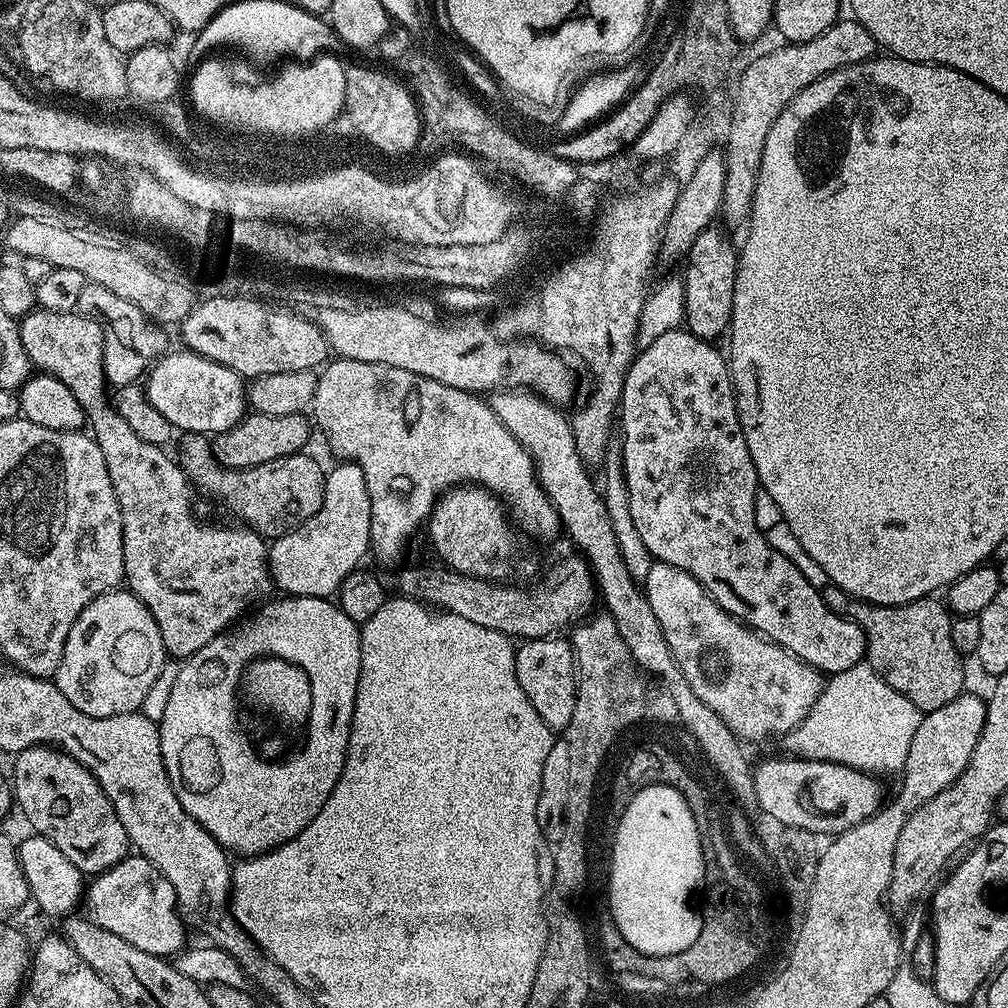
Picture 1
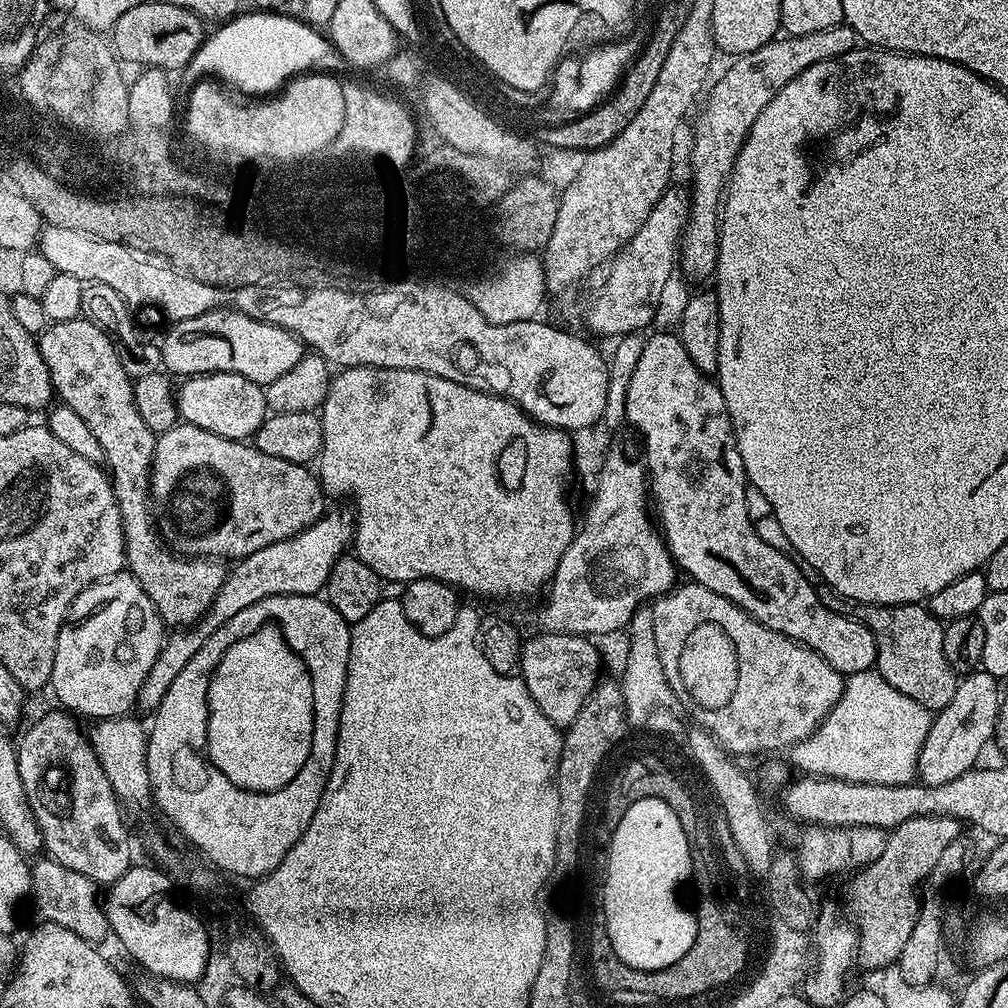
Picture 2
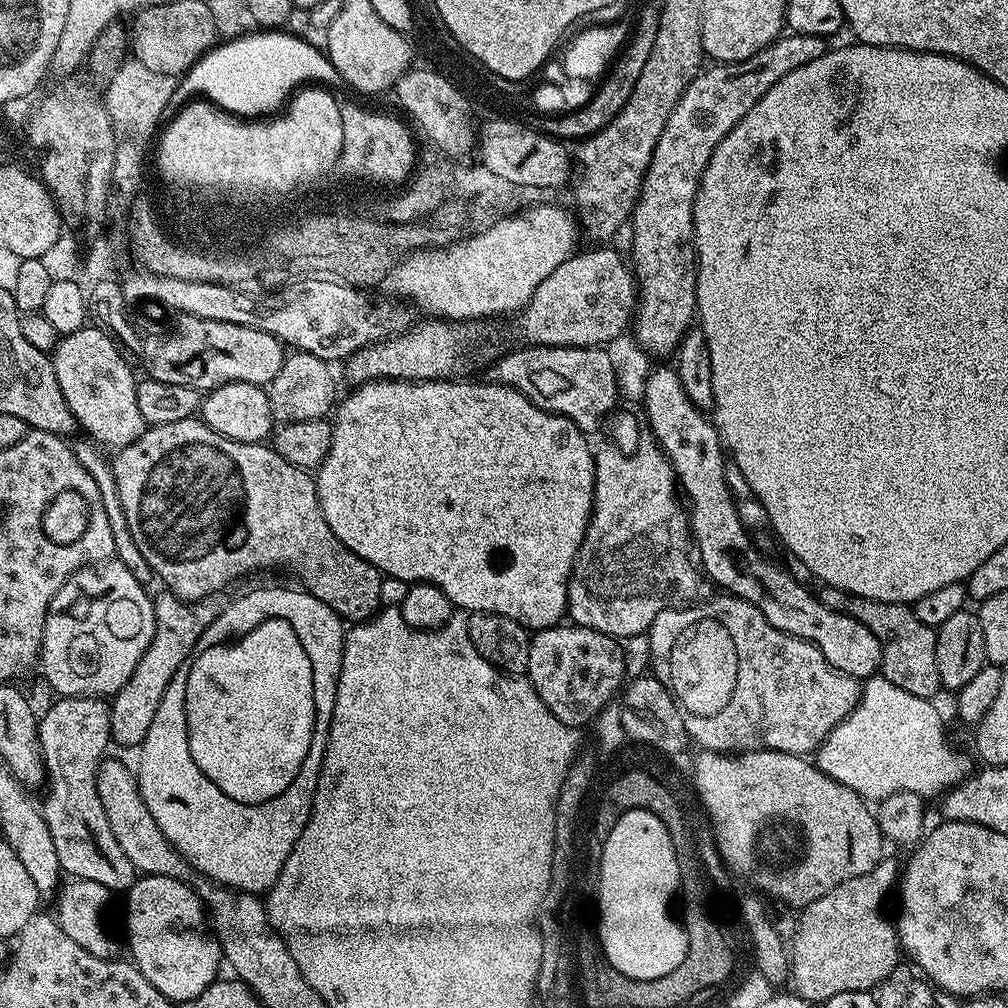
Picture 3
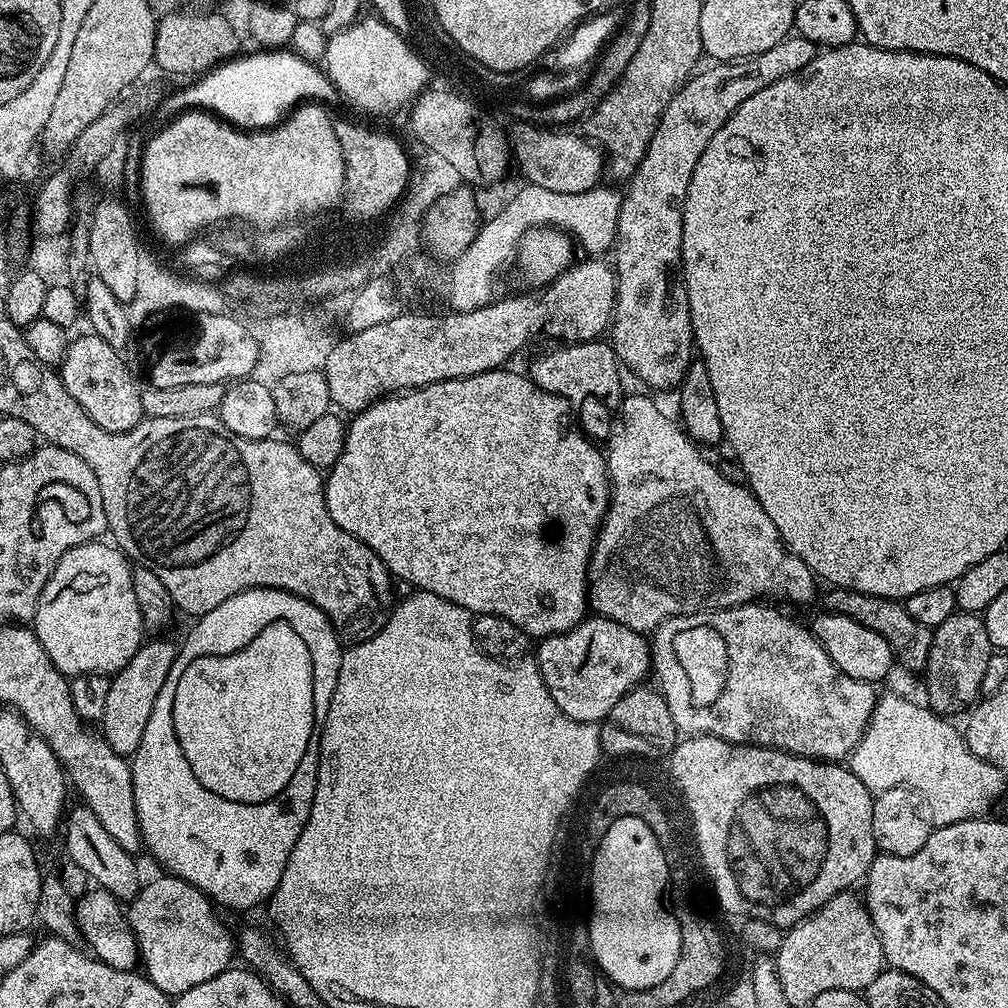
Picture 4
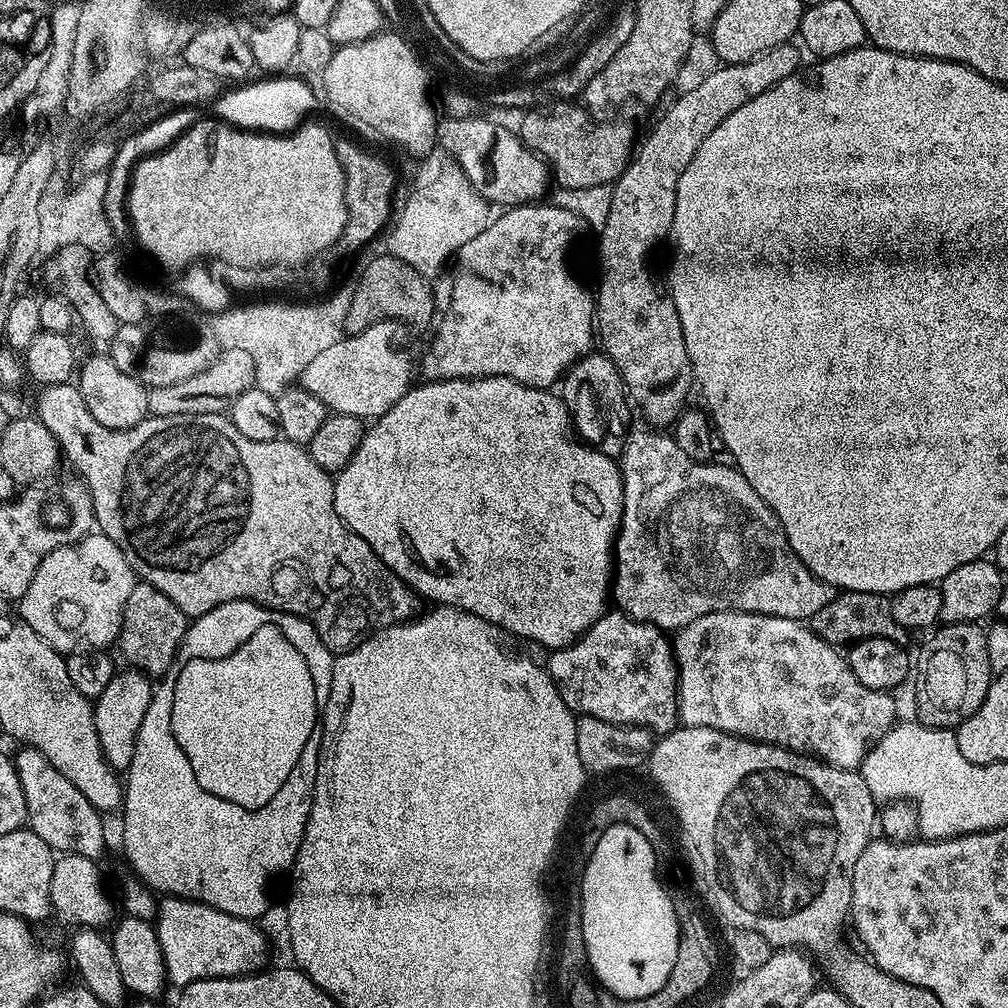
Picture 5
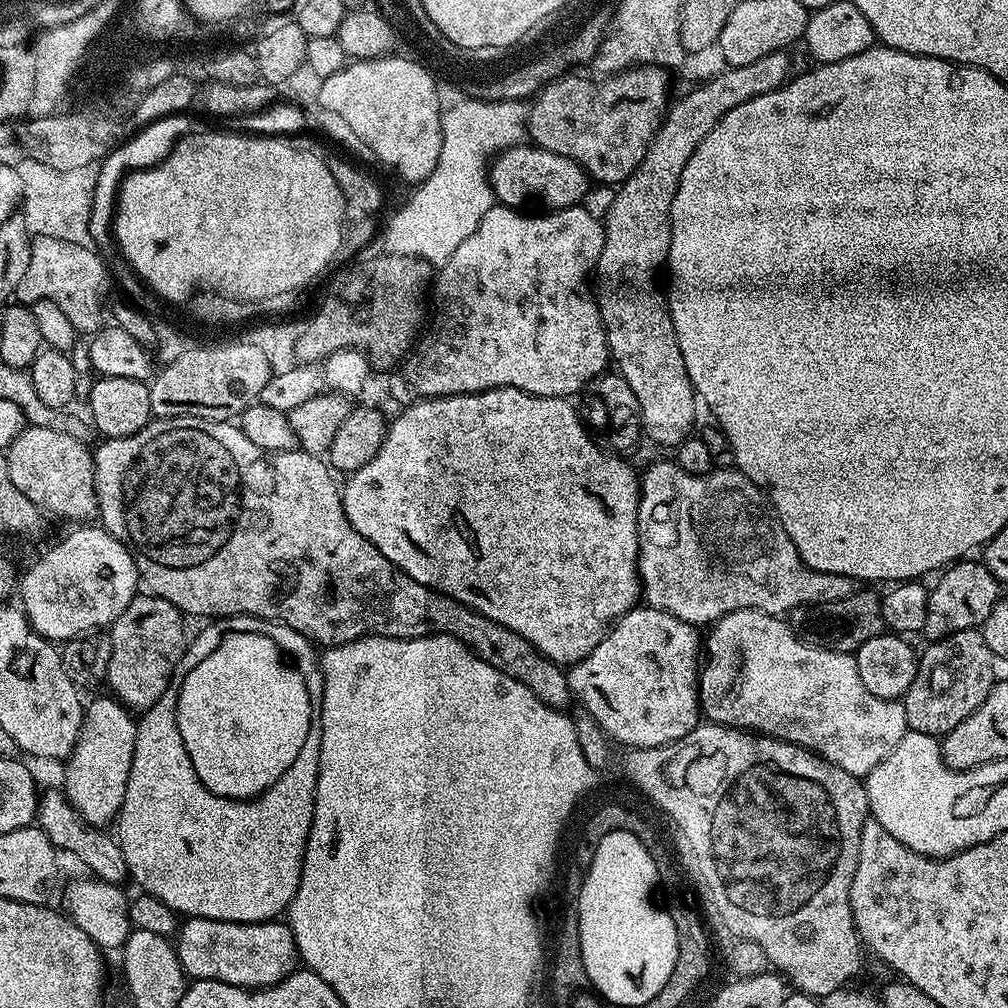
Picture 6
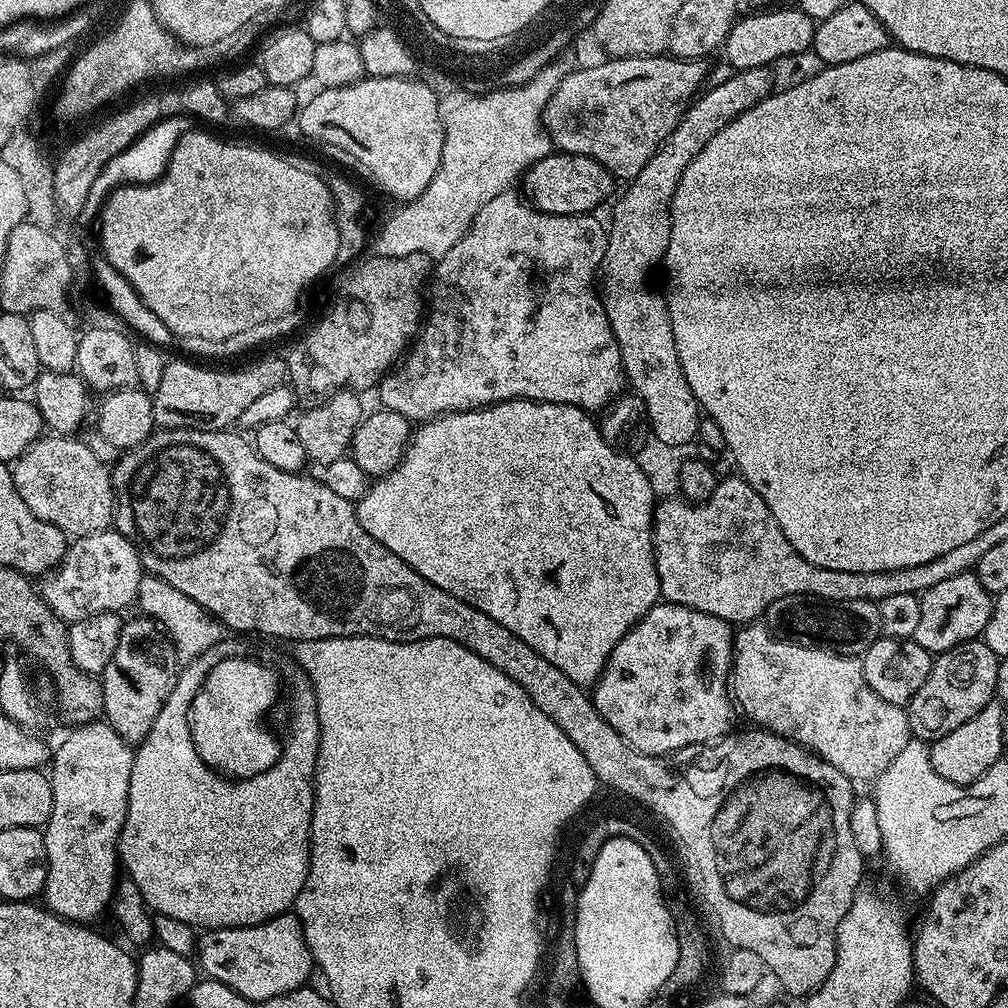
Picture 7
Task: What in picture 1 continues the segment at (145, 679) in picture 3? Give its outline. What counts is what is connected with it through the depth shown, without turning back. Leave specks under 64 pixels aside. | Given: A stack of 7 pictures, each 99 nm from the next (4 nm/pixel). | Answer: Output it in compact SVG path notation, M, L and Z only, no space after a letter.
M340 462L337 468L328 468L324 477L322 506L312 517L306 518L296 528L289 528L268 544L268 575L289 596L322 596L332 598L339 593L345 580L361 567L360 559L369 555L370 538L370 494L366 490L366 478L355 462Z

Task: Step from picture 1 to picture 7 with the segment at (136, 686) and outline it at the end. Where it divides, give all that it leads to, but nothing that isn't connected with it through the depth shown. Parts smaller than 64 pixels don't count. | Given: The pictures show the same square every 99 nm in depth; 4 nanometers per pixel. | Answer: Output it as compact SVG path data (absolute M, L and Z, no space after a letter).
M105 530L75 537L54 571L43 577L44 585L40 584L38 591L58 618L71 622L103 612L123 613L123 608L135 601L141 575L136 547L121 532Z

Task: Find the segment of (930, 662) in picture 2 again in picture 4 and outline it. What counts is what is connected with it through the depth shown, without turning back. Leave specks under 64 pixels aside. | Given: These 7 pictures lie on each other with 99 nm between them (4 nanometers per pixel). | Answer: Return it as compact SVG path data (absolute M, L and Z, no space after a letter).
M833 587L825 594L823 607L827 611L849 616L854 622L882 634L882 638L886 638L886 642L892 647L892 655L899 667L901 664L902 667L909 668L916 674L923 673L924 669L927 668L933 629L914 622L914 618L910 618L910 614L906 614L901 601L882 598L849 588Z

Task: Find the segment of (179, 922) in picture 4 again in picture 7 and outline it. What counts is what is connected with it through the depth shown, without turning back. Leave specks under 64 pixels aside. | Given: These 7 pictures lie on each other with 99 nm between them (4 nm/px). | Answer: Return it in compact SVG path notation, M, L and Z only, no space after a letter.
M294 914L275 916L273 920L245 928L214 928L205 931L198 940L199 956L199 971L207 979L217 980L230 986L230 990L242 994L248 1000L269 1000L290 994L294 990L305 987L309 983L308 975L314 972L314 961L300 919Z

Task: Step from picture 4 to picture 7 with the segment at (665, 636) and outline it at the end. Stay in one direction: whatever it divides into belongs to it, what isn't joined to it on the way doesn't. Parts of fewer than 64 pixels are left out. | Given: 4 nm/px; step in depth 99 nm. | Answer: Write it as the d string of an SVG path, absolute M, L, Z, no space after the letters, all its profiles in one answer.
M752 622L741 627L734 636L730 696L735 707L753 720L753 725L786 737L809 752L816 753L830 766L842 770L853 782L875 781L902 754L902 746L910 739L908 713L901 705L878 698L864 677L863 659L852 654L839 656L839 651L824 646L798 644L773 634L763 623Z

